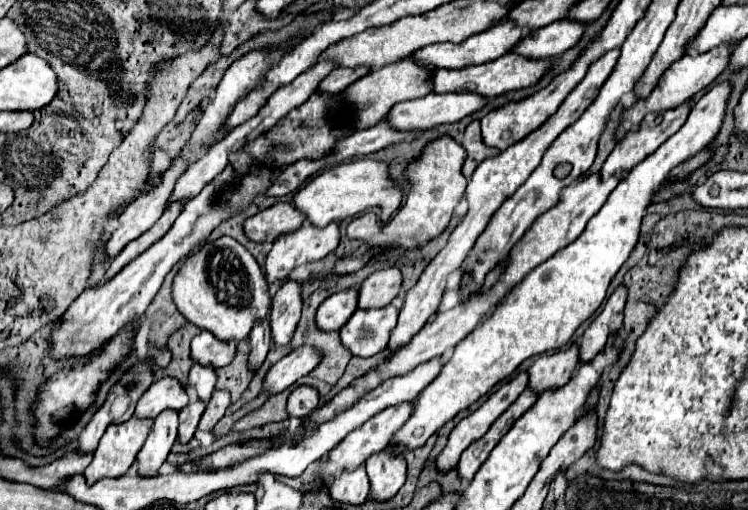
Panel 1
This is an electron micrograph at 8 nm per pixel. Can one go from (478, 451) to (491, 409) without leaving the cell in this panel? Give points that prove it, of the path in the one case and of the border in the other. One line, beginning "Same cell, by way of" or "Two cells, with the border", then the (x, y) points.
Two cells, with the border (457, 467), (462, 452), (472, 442), (482, 438), (490, 429), (490, 426), (493, 426), (494, 422), (528, 388)

